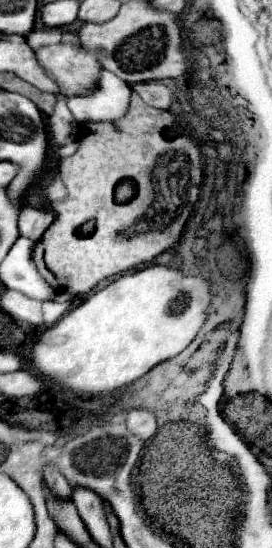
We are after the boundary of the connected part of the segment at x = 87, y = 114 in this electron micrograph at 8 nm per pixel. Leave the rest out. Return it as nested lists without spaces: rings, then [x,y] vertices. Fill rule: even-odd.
[[[100,71],[100,87],[94,93],[64,97],[76,121],[116,121],[128,111],[130,87],[110,71]]]

